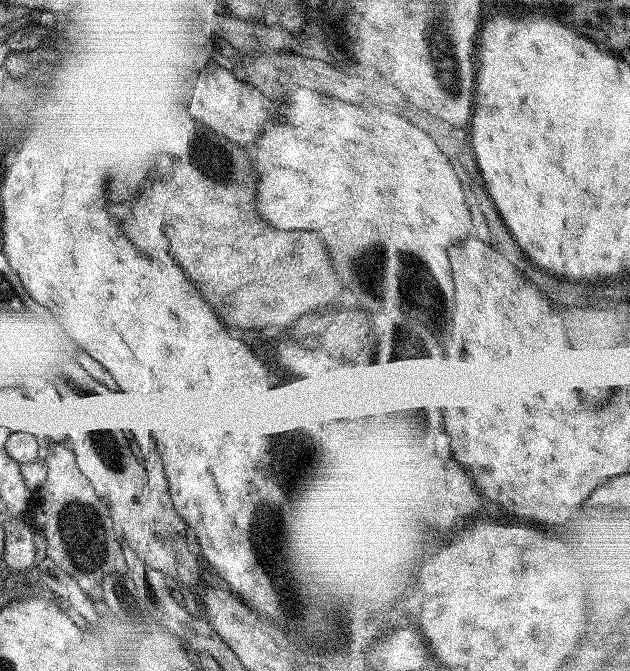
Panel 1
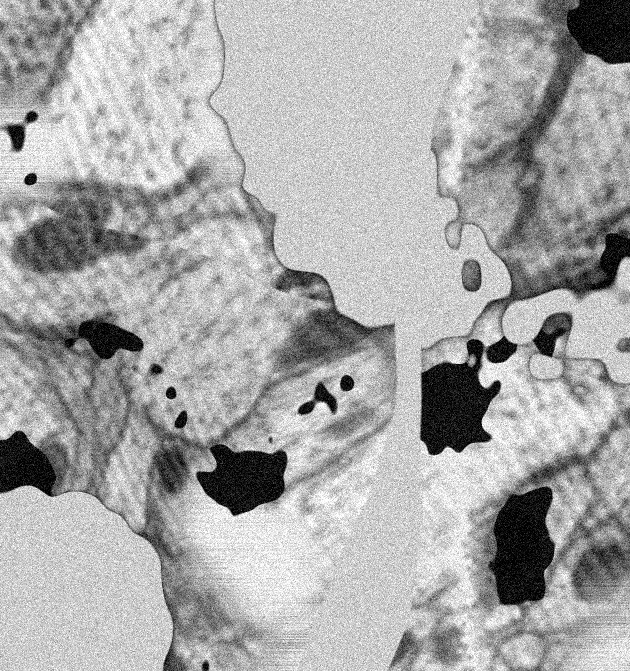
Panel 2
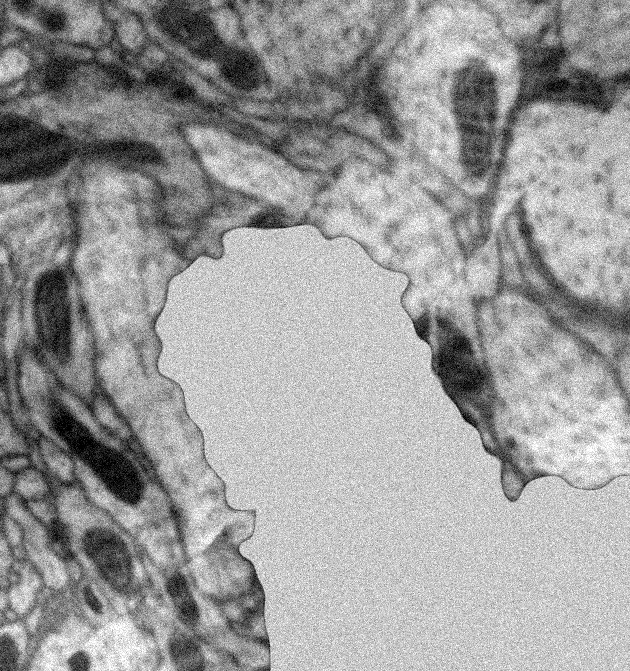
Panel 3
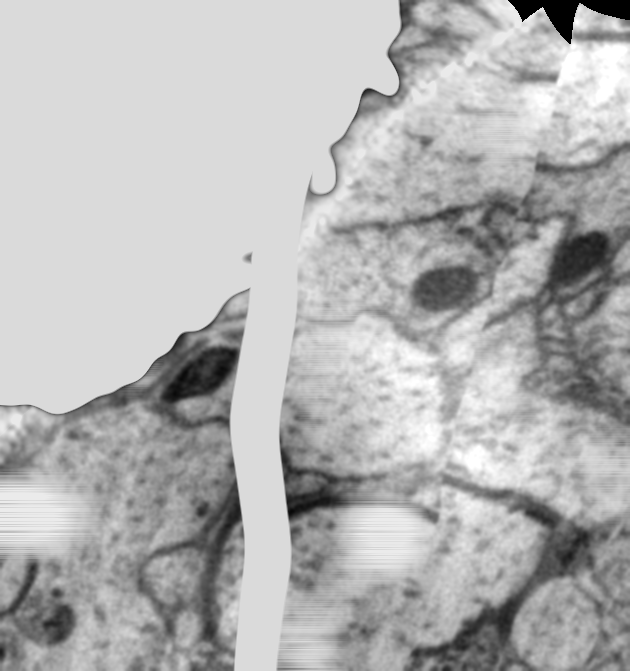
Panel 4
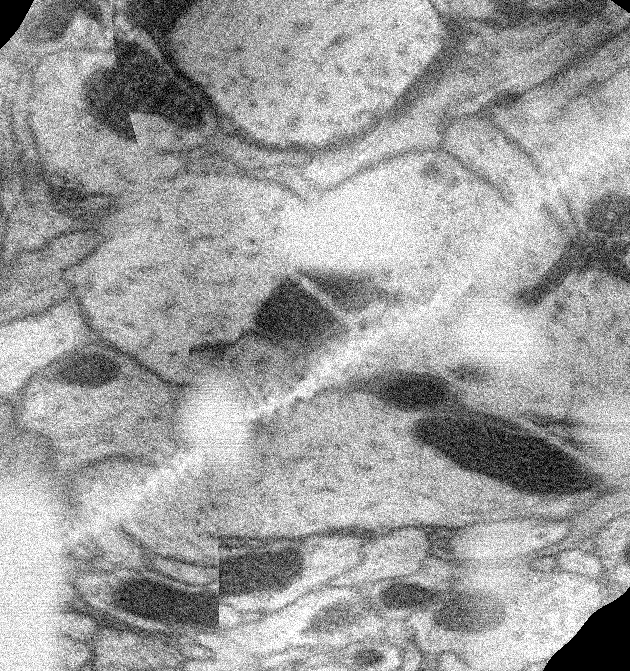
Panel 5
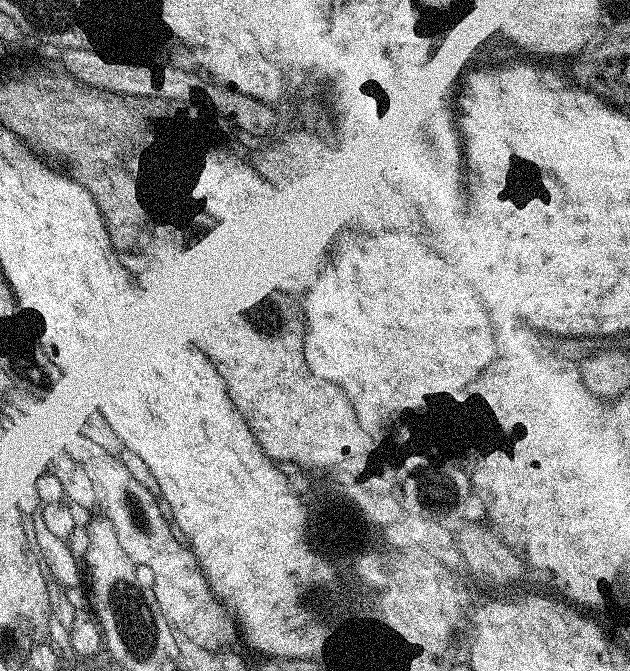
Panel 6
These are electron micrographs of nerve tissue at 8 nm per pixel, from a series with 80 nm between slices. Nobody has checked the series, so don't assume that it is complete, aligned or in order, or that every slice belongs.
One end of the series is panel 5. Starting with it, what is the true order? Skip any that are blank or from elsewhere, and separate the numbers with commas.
5, 2, 3, 1, 6, 4

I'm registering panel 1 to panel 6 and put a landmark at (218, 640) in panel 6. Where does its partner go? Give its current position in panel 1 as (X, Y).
(180, 542)

